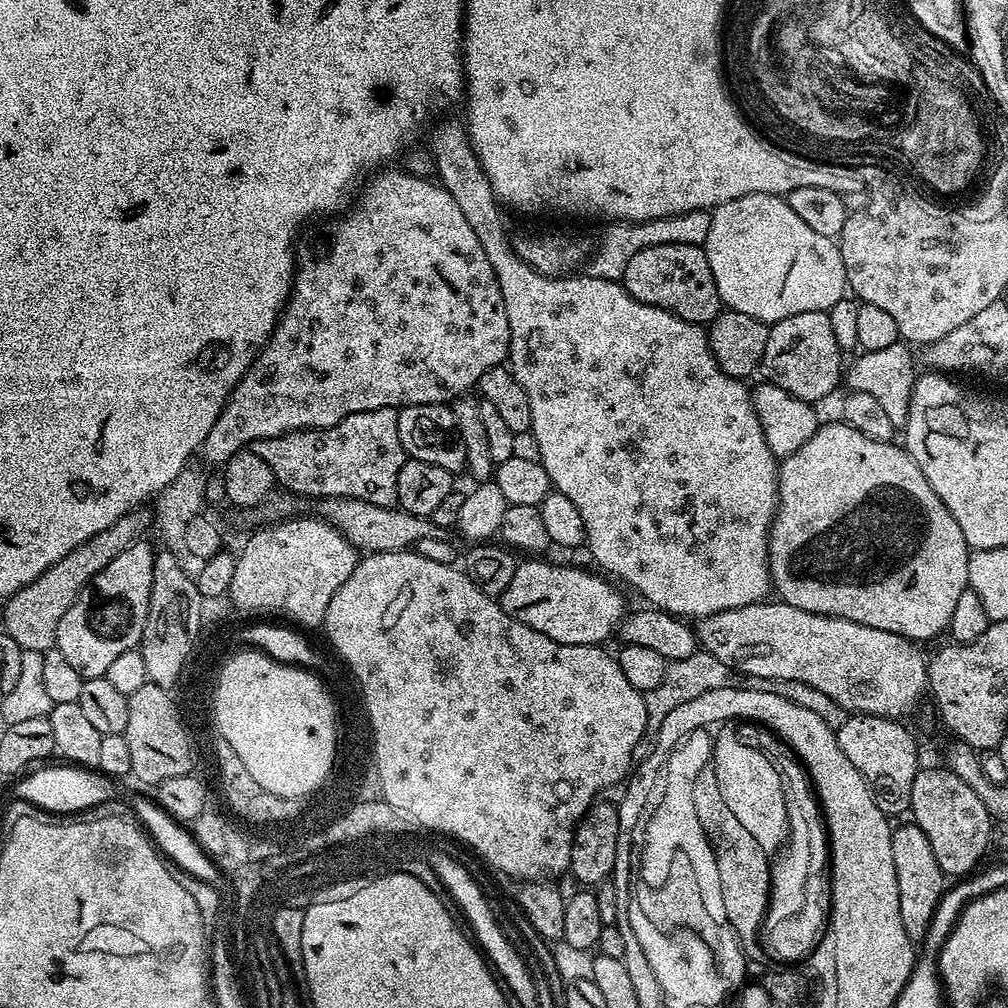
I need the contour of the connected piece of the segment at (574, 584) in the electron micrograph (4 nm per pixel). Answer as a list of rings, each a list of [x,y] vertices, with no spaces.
[[[544,558],[525,560],[528,560],[525,564],[524,561],[517,563],[514,579],[498,597],[510,618],[518,618],[518,622],[530,626],[530,630],[538,630],[538,634],[546,634],[546,638],[554,638],[554,642],[563,644],[600,646],[611,632],[613,635],[619,629],[626,607],[623,594],[611,579],[584,568],[547,564]]]

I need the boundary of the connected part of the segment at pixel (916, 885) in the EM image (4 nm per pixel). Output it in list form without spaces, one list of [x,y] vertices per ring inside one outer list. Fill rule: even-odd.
[[[915,822],[907,823],[897,823],[893,827],[890,851],[894,854],[894,874],[898,878],[898,910],[902,914],[902,927],[914,942],[923,942],[946,891],[946,877],[938,866],[938,858],[934,858],[934,850],[930,850],[926,834]]]

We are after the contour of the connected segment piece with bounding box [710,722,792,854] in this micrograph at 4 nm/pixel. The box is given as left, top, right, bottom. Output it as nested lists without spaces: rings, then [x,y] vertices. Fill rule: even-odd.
[[[729,722],[719,725],[712,744],[712,762],[710,772],[714,777],[715,788],[726,798],[726,806],[738,818],[742,826],[758,841],[765,852],[776,854],[779,848],[792,838],[792,829],[788,826],[786,817],[785,794],[781,789],[781,778],[776,773],[781,766],[777,753],[764,750],[761,747],[750,746],[748,740],[741,735],[741,723]],[[772,791],[776,792],[776,800],[768,800]],[[768,816],[774,817],[770,826],[766,826]]]

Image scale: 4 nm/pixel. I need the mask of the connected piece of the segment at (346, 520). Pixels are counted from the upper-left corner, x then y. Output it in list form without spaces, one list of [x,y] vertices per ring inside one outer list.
[[[345,496],[328,498],[321,504],[324,505],[318,509],[319,515],[328,523],[335,524],[336,529],[364,554],[402,552],[411,549],[422,538],[430,538],[434,535],[434,525],[431,519],[410,514],[399,506],[383,508]]]

